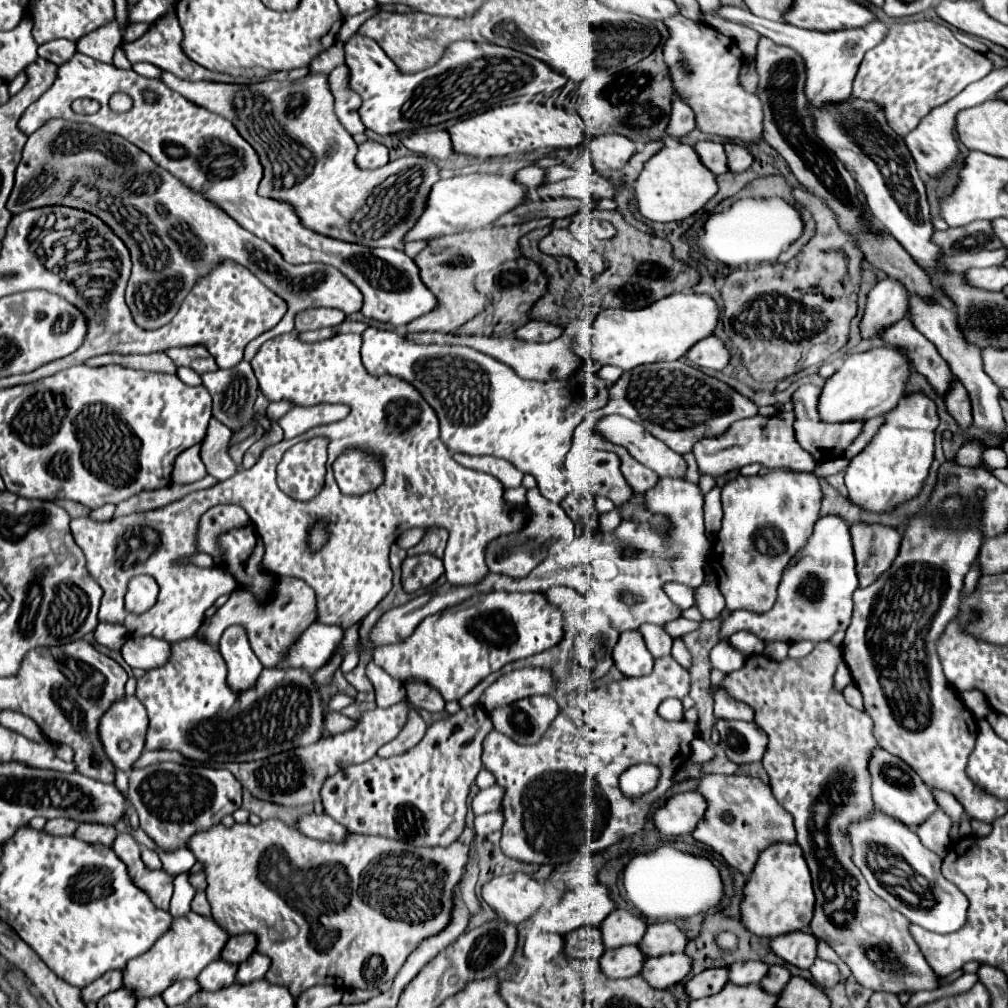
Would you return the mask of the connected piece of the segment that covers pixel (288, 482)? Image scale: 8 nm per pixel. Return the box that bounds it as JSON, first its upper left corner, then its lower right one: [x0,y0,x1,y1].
[277,437,327,501]

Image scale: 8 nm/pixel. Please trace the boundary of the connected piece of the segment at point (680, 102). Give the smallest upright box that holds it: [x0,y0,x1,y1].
[667,97,695,137]

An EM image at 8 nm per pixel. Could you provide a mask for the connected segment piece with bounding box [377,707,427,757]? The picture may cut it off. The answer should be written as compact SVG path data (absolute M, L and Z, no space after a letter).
M411 707L409 719L411 719L411 725L405 725L397 739L393 739L391 743L383 745L383 747L377 751L379 757L391 757L391 755L399 755L399 753L403 753L403 751L409 751L409 749L425 735L427 725L423 723L423 719L419 717L419 713L417 713L413 707Z

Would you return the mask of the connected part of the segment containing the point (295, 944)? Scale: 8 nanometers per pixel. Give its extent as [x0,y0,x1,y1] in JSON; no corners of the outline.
[187,819,469,997]

